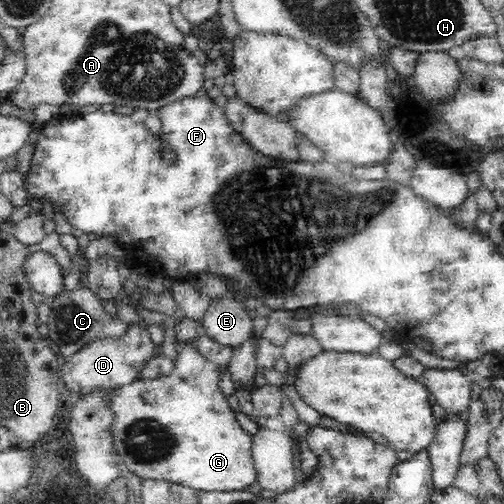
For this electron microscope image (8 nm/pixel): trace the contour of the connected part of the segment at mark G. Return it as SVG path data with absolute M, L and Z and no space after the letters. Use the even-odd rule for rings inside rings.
M182 317L173 327L178 354L173 369L154 380L134 380L110 394L112 409L116 411L112 433L117 453L127 468L142 479L165 480L205 491L246 490L257 484L258 476L252 455L252 435L242 429L236 420L237 412L230 408L228 396L220 388L219 366L200 353L198 342L207 335L203 319Z

